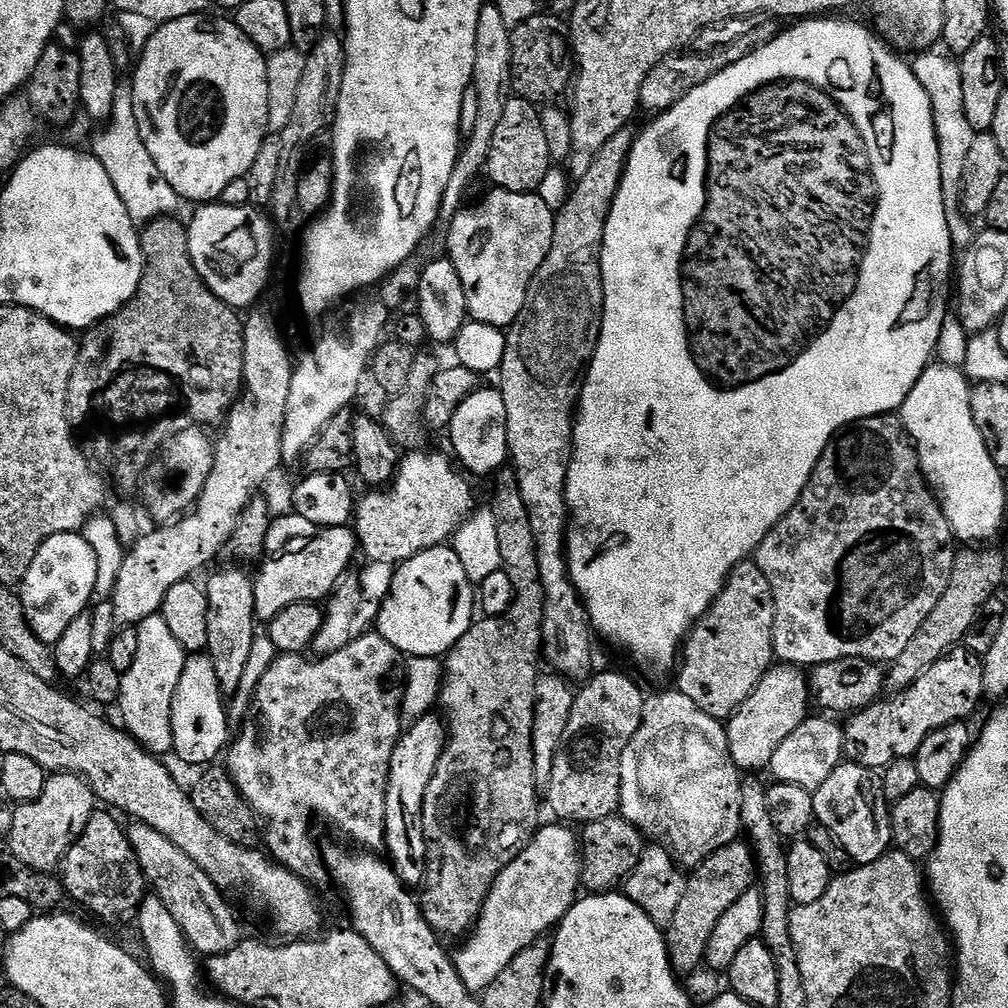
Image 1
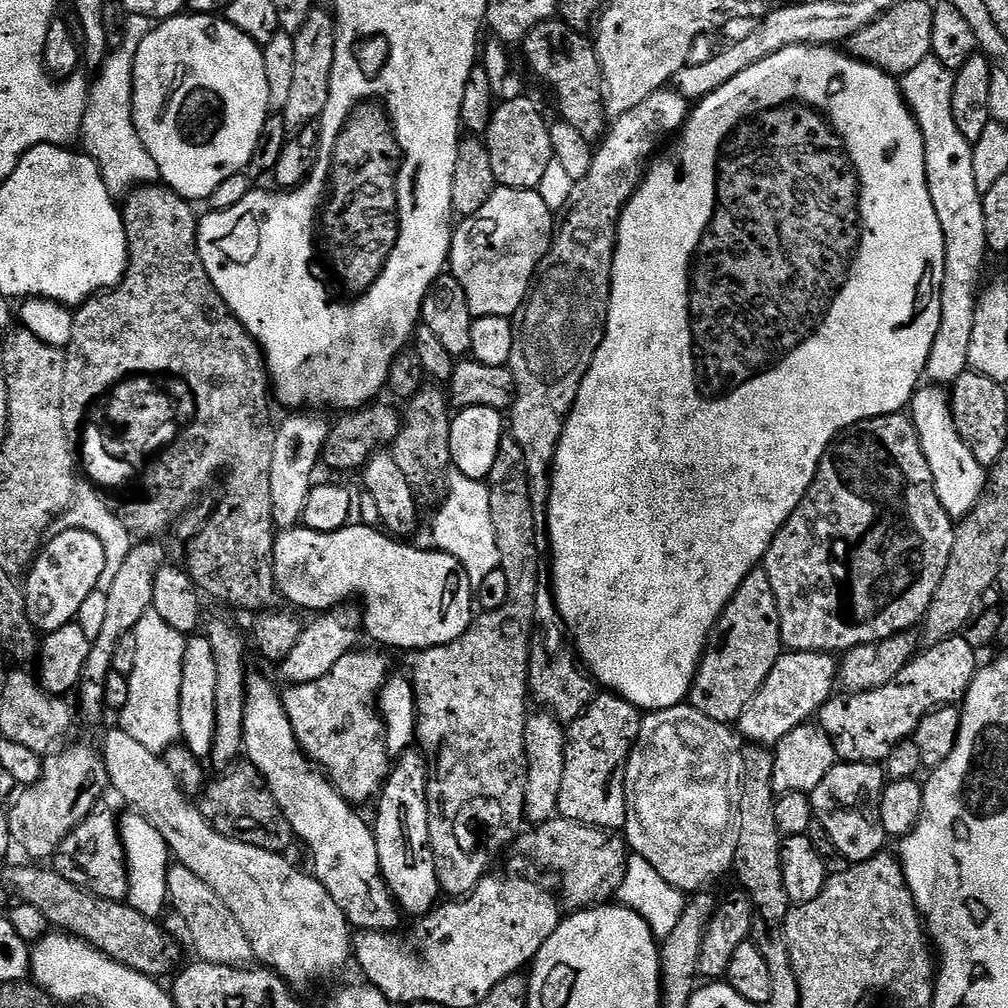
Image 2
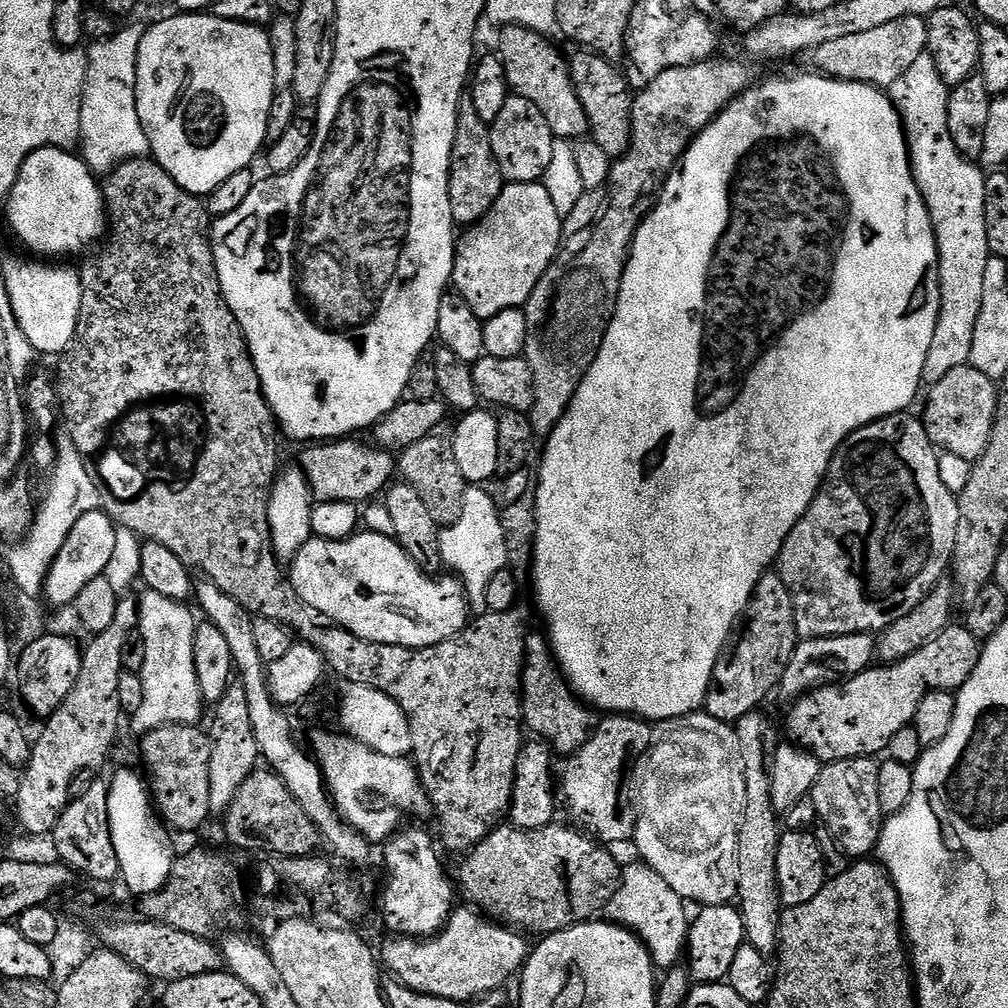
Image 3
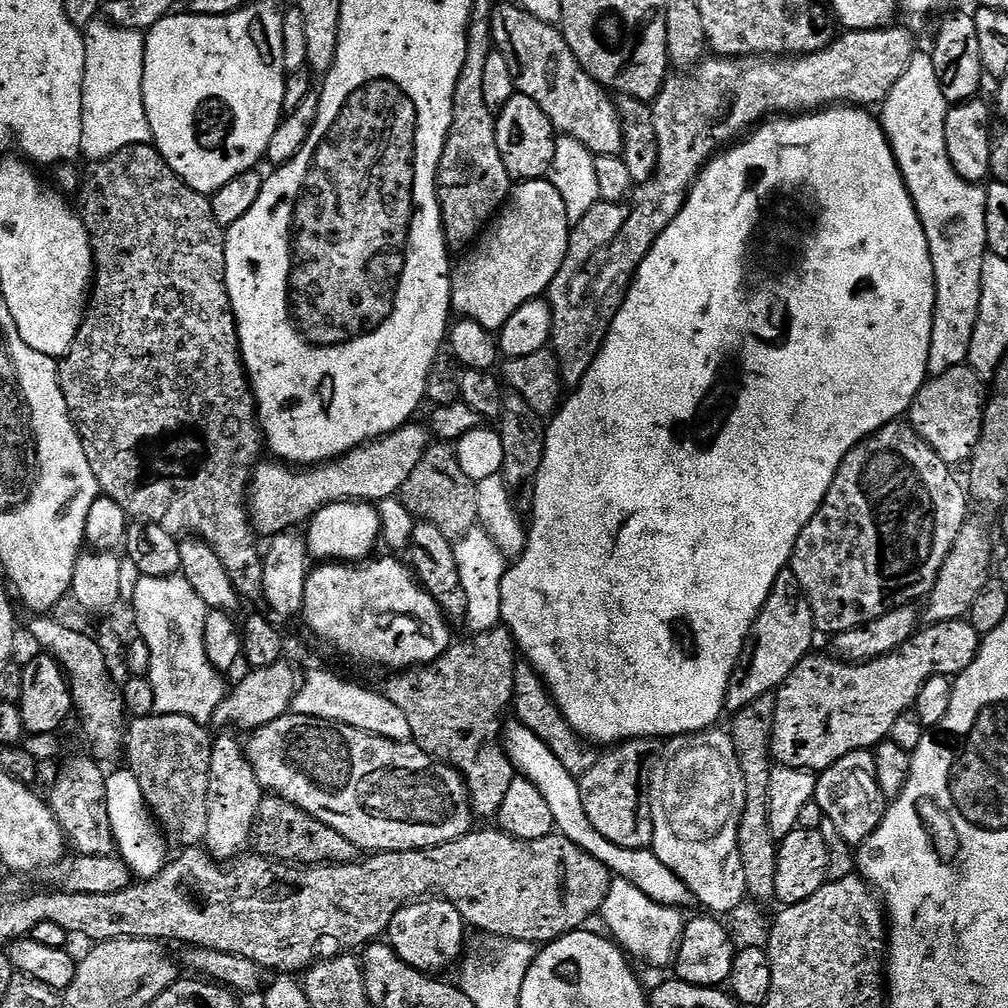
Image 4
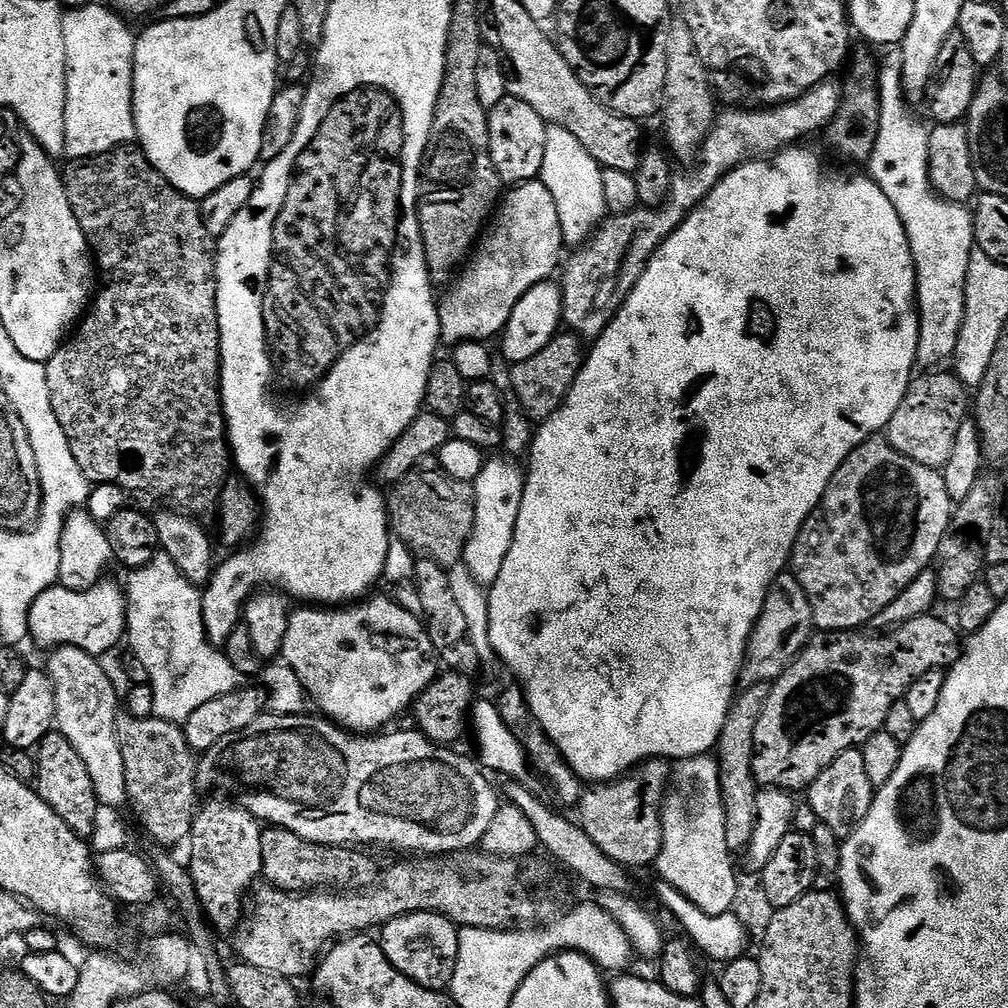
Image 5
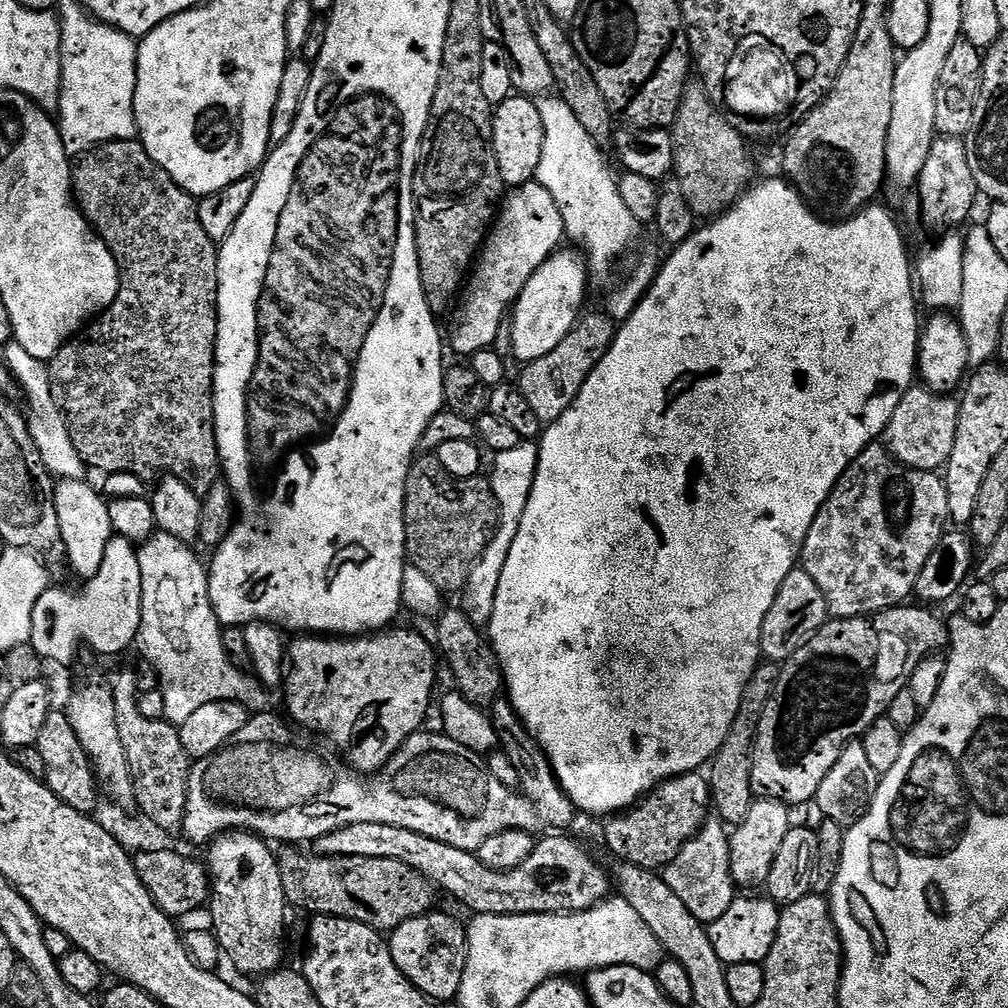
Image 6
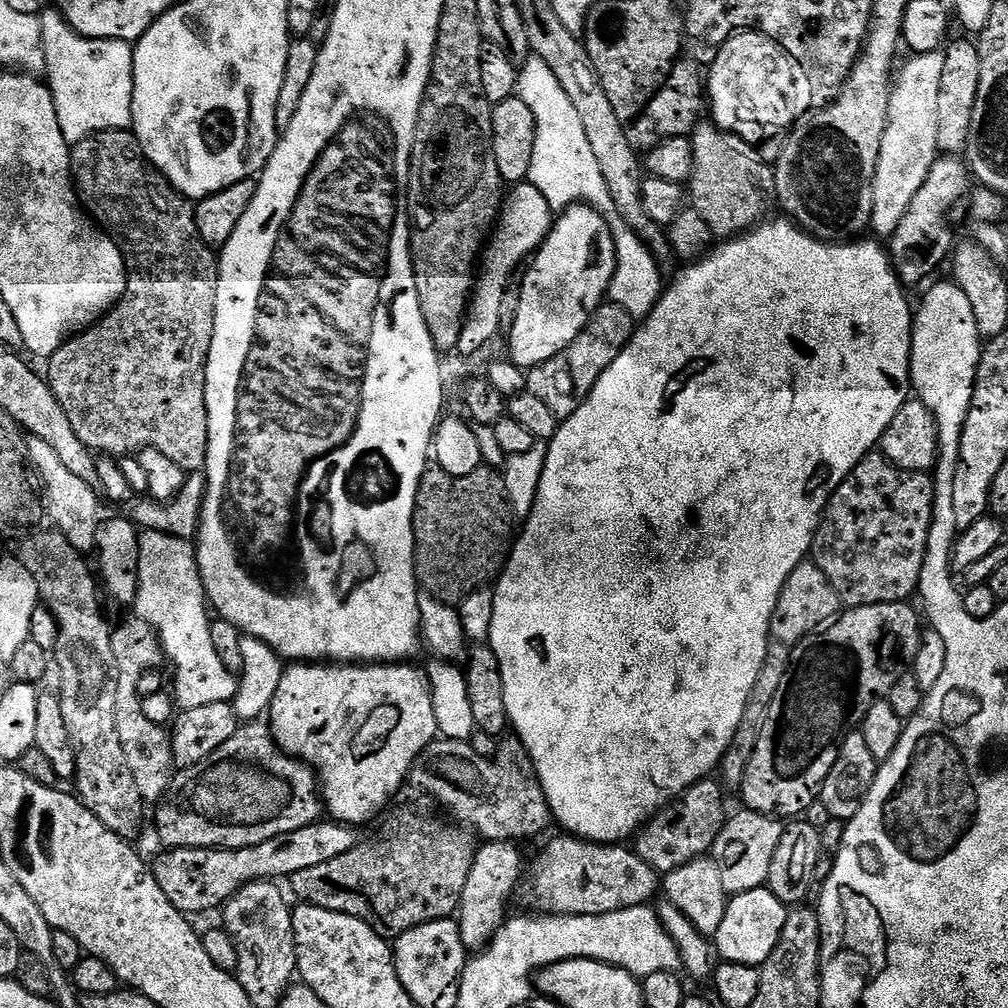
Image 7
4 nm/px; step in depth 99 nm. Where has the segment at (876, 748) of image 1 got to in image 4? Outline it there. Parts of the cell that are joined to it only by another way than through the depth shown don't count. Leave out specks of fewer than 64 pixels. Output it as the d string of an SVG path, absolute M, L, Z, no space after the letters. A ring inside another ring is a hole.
M967 619L955 620L954 622L942 622L941 624L930 624L921 627L919 631L912 635L912 637L897 649L896 652L890 652L885 656L879 656L876 660L865 660L863 662L845 662L837 660L831 655L816 656L817 654L809 654L805 656L804 661L800 663L796 669L789 674L783 684L778 689L776 696L776 713L774 714L774 726L772 727L772 746L770 749L770 756L773 761L776 760L781 764L781 769L784 770L803 770L813 774L825 772L830 766L834 766L834 762L838 762L842 758L846 758L846 754L851 752L863 752L865 750L875 749L877 744L881 744L883 740L889 739L892 734L892 727L894 722L904 712L909 711L915 705L918 694L922 690L922 686L931 676L947 676L955 678L961 672L965 672L970 666L970 662L976 660L976 655L982 643L981 633L974 630L974 626Z

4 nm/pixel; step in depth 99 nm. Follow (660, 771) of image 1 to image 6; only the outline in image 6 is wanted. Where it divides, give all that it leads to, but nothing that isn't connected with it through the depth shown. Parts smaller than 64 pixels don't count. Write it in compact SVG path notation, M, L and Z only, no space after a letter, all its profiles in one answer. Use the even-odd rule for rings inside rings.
M708 819L696 837L682 846L679 854L662 872L666 886L670 886L682 902L686 902L686 910L690 910L690 914L694 914L694 918L701 920L705 926L726 914L738 896L737 885L733 884L730 874L729 835L729 829L719 819Z

